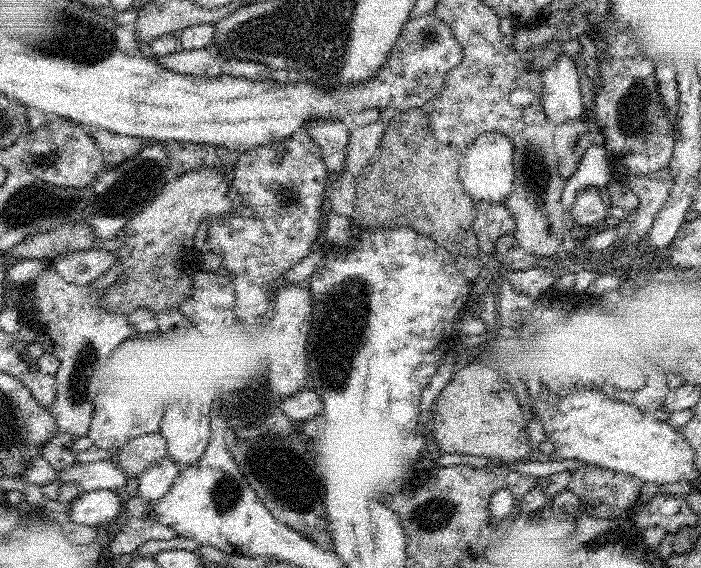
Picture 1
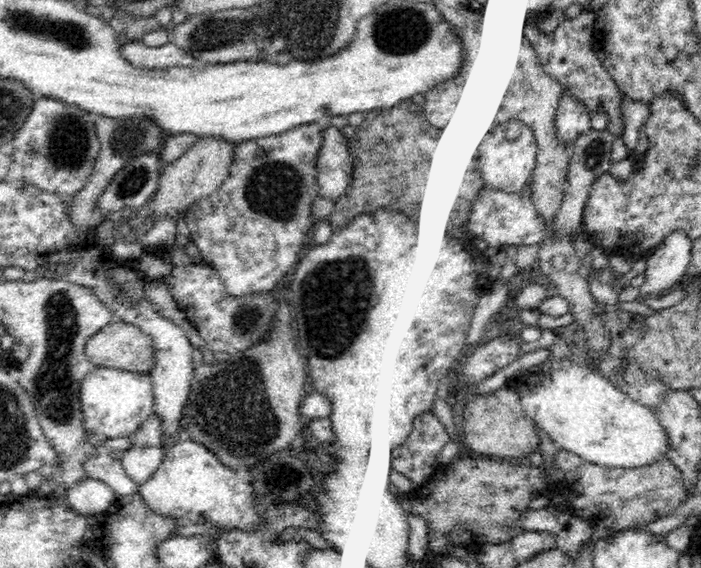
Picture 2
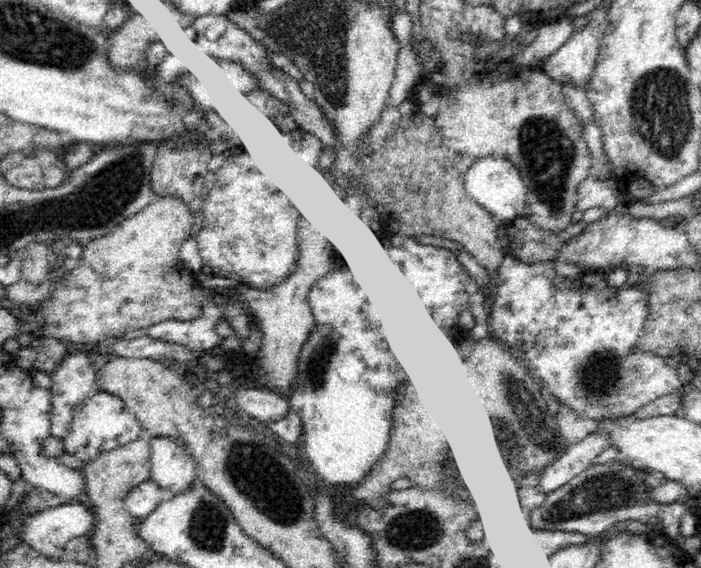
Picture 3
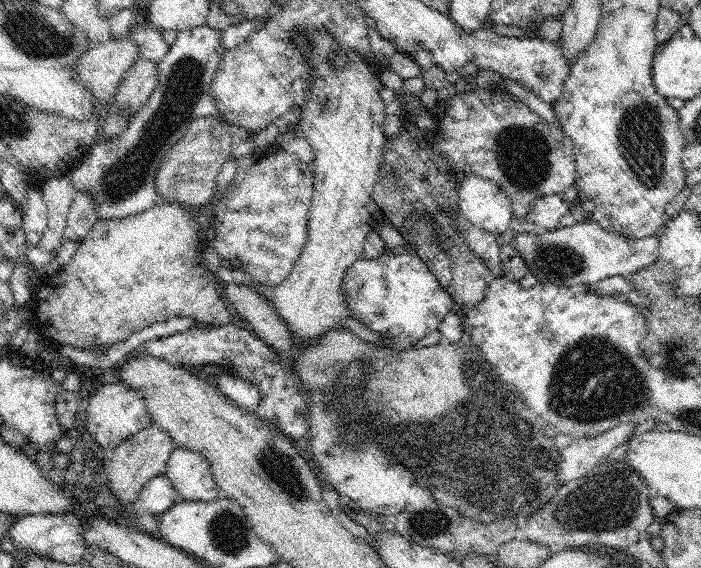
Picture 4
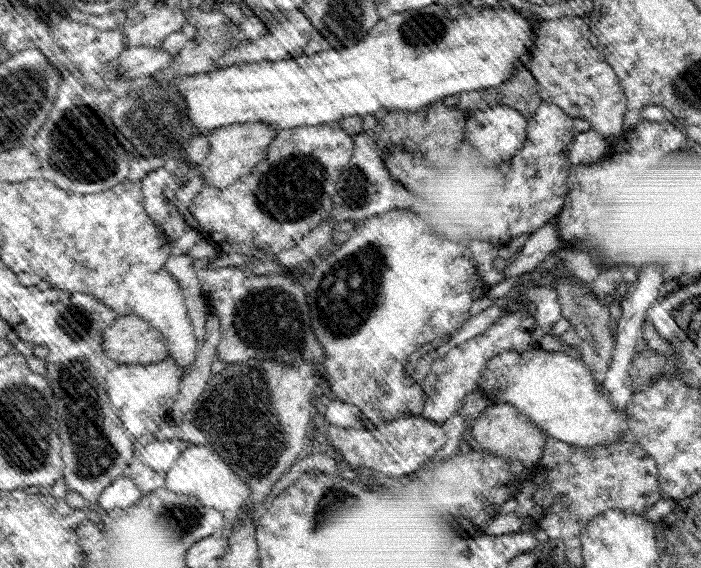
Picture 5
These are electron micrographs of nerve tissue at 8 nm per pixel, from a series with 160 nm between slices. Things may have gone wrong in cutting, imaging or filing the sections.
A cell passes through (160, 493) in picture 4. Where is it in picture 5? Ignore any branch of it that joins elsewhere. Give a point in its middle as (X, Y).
(160, 456)

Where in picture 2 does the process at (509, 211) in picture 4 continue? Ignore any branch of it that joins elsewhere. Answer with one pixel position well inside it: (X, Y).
(508, 153)

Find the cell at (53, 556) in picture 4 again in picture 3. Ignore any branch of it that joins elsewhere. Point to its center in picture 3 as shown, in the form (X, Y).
(48, 532)

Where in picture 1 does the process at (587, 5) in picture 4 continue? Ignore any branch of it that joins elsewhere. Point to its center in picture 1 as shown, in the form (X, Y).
(563, 93)

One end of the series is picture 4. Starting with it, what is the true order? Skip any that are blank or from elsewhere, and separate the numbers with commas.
4, 3, 1, 2, 5

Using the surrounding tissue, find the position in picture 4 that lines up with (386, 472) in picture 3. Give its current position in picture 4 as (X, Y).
(402, 461)

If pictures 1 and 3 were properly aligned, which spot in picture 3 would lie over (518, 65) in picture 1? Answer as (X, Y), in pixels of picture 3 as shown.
(529, 58)

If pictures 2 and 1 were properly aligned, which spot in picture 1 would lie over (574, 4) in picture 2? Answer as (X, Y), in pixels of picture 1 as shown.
(561, 1)

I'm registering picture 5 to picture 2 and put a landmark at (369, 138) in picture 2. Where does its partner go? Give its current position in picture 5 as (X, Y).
(386, 142)

